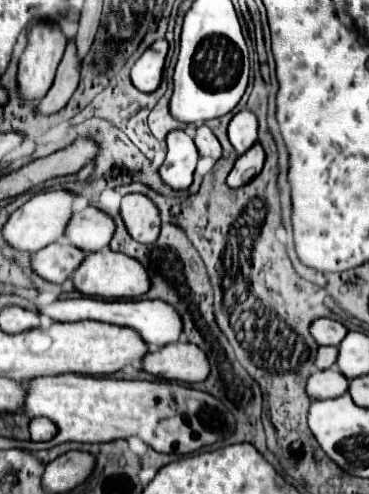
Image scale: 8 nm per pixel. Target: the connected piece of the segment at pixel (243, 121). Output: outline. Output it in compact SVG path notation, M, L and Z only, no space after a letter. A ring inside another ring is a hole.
M248 108L240 110L230 120L228 138L238 154L244 154L256 142L256 134L258 134L258 120L256 120L254 112L250 112Z

